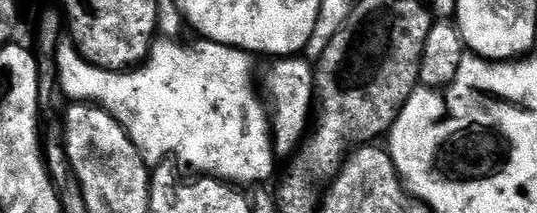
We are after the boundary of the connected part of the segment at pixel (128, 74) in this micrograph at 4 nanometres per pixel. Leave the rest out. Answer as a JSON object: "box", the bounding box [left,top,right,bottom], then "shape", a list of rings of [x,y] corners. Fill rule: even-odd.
{"box":[56,39,276,187],"shape":[[[194,39],[191,45],[181,45],[178,41],[161,41],[155,40],[150,46],[150,52],[146,54],[145,61],[141,62],[137,67],[131,68],[129,71],[115,71],[112,69],[101,69],[98,65],[92,65],[83,59],[82,54],[74,48],[73,44],[59,44],[56,50],[57,64],[57,88],[63,93],[66,92],[74,103],[93,103],[99,109],[105,109],[107,113],[111,113],[118,121],[119,127],[125,131],[132,139],[132,143],[137,147],[138,154],[142,157],[142,161],[152,169],[159,168],[170,157],[175,157],[179,161],[179,166],[185,167],[187,170],[193,171],[198,175],[213,177],[220,181],[233,183],[239,187],[247,187],[246,185],[254,185],[257,181],[266,181],[274,173],[274,161],[276,162],[276,154],[274,152],[274,142],[270,132],[270,118],[268,116],[267,106],[264,104],[263,98],[254,90],[254,81],[250,78],[250,65],[247,60],[248,54],[242,49],[233,50],[232,56],[238,61],[225,61],[227,50],[215,41],[205,39]]]}

